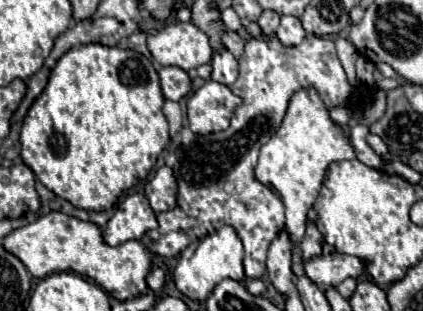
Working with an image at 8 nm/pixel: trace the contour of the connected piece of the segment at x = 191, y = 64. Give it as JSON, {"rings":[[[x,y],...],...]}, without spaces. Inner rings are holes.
{"rings":[[[175,22],[147,36],[151,56],[163,66],[179,66],[185,72],[211,60],[209,38],[193,22]]]}

